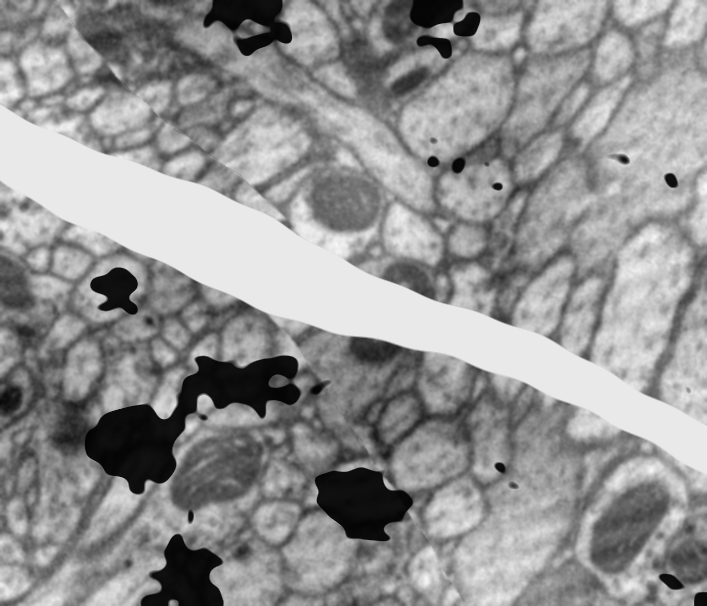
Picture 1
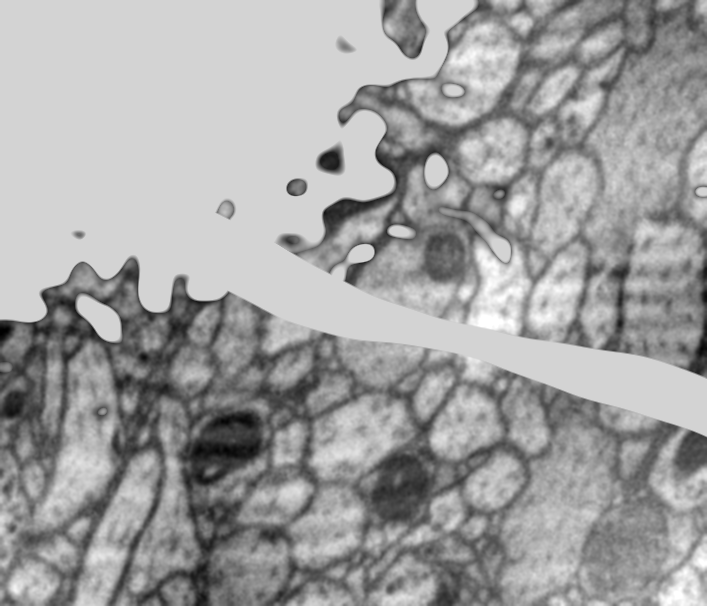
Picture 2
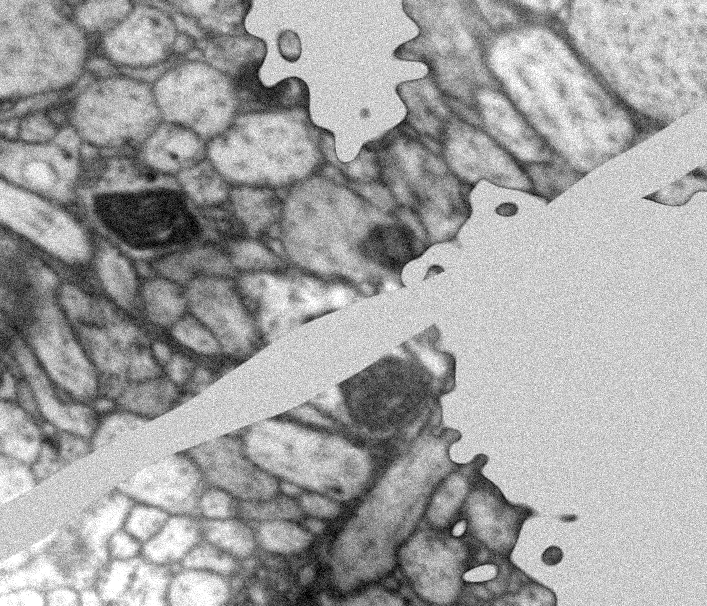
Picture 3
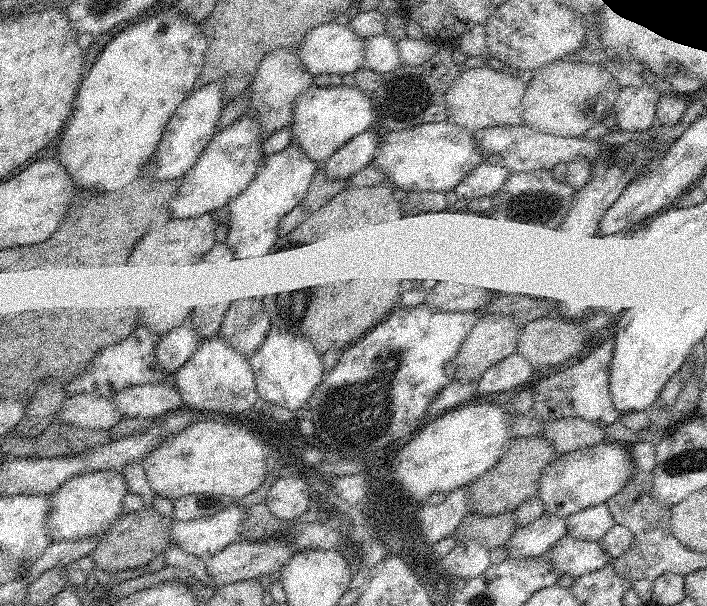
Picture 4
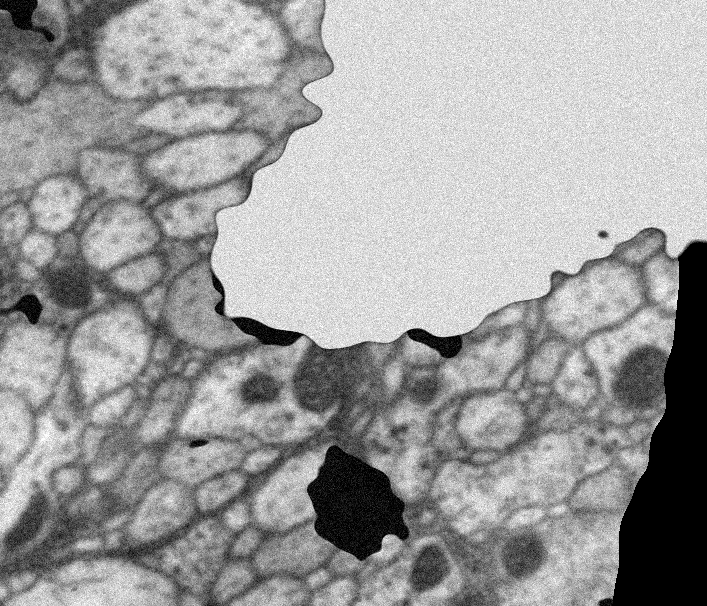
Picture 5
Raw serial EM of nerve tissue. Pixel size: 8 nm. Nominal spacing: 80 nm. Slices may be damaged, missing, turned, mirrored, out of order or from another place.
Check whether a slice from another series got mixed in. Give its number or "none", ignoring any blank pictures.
none

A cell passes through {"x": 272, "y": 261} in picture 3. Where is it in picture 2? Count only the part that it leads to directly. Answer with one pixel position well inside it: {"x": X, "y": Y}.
{"x": 294, "y": 364}

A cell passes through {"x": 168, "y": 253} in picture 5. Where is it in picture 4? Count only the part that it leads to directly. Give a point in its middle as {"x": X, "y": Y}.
{"x": 320, "y": 193}

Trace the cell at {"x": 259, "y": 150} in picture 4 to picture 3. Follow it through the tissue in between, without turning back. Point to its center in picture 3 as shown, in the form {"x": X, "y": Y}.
{"x": 469, "y": 153}

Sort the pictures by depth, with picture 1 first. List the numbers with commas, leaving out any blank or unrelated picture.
1, 3, 2, 4, 5

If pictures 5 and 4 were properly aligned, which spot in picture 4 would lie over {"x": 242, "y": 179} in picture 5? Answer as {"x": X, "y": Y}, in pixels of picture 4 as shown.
{"x": 231, "y": 208}

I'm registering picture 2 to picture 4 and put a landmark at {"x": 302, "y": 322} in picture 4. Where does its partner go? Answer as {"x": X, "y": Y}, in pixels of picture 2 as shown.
{"x": 429, "y": 241}

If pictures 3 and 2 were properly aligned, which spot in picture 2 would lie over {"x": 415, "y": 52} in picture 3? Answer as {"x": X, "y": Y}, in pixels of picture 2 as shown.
{"x": 553, "y": 438}

